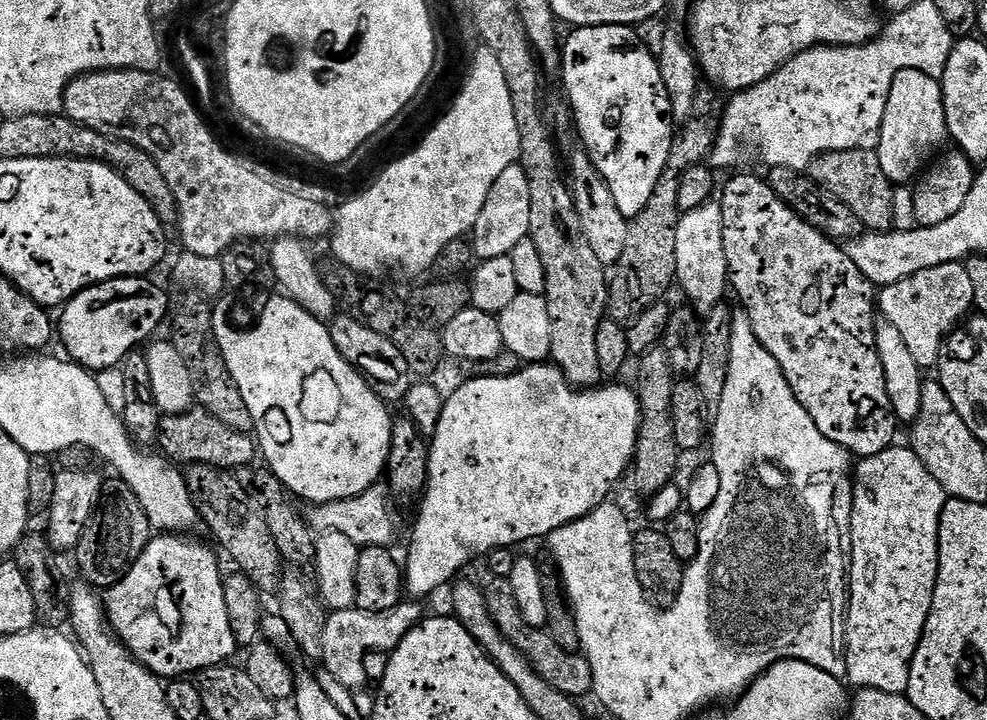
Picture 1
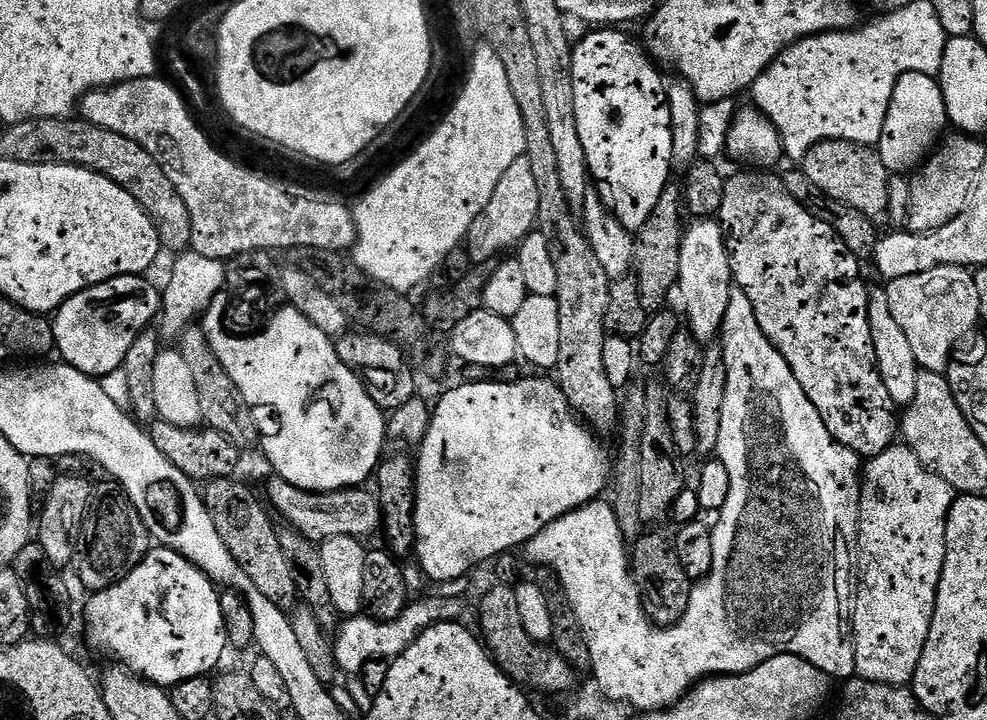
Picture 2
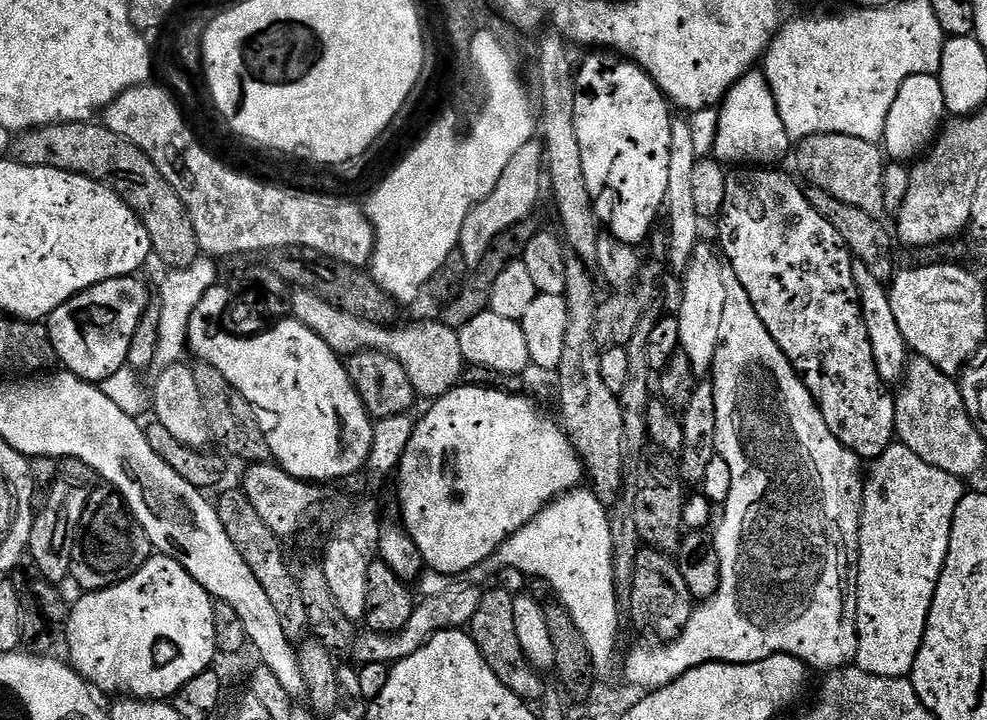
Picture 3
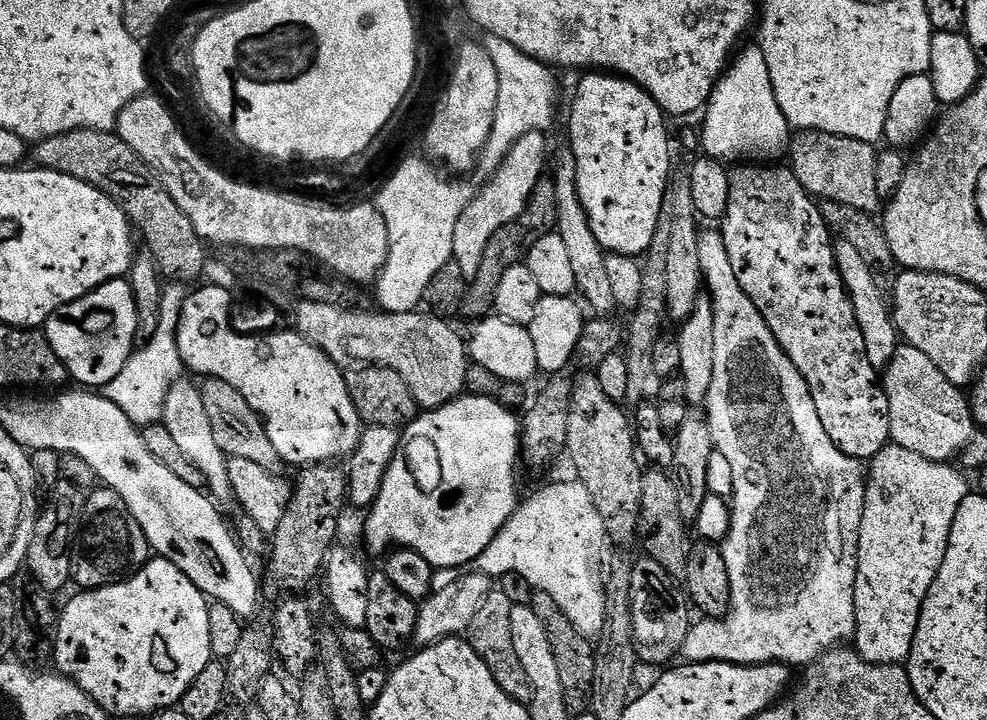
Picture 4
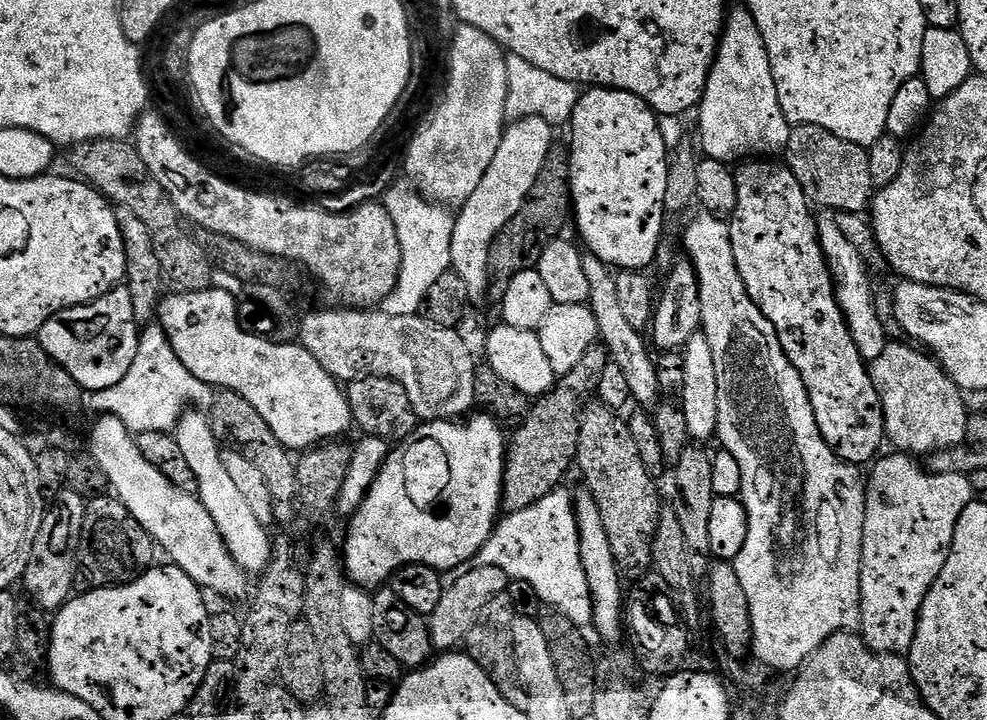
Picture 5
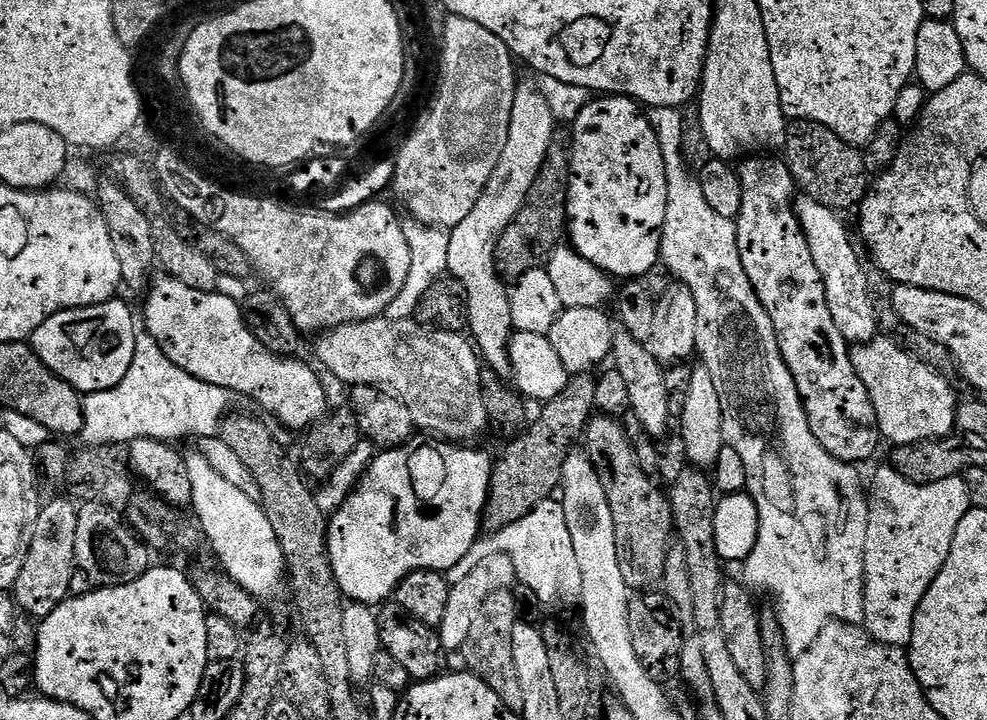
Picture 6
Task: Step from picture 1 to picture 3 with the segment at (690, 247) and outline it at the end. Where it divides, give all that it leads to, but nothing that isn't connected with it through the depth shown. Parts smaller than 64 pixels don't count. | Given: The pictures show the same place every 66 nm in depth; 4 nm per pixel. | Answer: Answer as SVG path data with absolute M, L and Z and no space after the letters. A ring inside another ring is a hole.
M700 242L694 250L693 257L690 258L688 268L682 272L684 293L680 296L680 312L675 313L680 339L679 351L690 358L692 375L697 378L707 377L711 373L714 354L718 350L718 333L722 330L722 310L726 307L726 288L722 282L722 274L725 271L725 265L717 249L715 252L706 242Z

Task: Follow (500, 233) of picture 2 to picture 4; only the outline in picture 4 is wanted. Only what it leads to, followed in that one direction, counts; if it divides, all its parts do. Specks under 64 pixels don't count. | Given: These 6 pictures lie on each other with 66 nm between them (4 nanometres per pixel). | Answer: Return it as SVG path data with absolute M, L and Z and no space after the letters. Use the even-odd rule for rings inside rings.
M543 131L531 132L518 142L512 144L512 148L506 154L506 158L498 166L494 175L487 177L484 189L477 191L473 195L472 201L462 210L462 218L458 218L458 226L454 226L454 250L452 251L453 261L462 266L462 274L469 278L478 274L478 268L482 266L482 254L486 254L486 245L490 243L490 238L502 230L514 218L526 210L530 194L534 186L545 175L544 163L549 163L548 140Z

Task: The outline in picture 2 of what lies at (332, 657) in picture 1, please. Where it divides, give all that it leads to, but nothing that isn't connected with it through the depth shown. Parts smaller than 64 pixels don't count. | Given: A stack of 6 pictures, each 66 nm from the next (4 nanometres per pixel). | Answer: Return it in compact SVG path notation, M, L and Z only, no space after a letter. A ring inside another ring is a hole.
M428 596L425 600L413 599L393 620L374 620L367 614L347 617L339 625L332 644L337 669L341 673L358 674L371 660L391 661L402 655L416 637L430 626L459 621L463 612L463 602L452 596Z

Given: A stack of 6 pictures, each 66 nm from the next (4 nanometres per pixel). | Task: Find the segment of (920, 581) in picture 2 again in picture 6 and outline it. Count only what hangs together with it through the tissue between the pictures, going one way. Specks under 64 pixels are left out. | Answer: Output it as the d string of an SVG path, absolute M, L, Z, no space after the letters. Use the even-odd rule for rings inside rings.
M895 467L880 468L872 476L867 489L868 525L864 551L864 623L863 627L878 642L904 648L912 637L914 614L934 578L950 558L950 546L958 530L958 522L968 513L969 503L963 475L933 484L912 484Z

